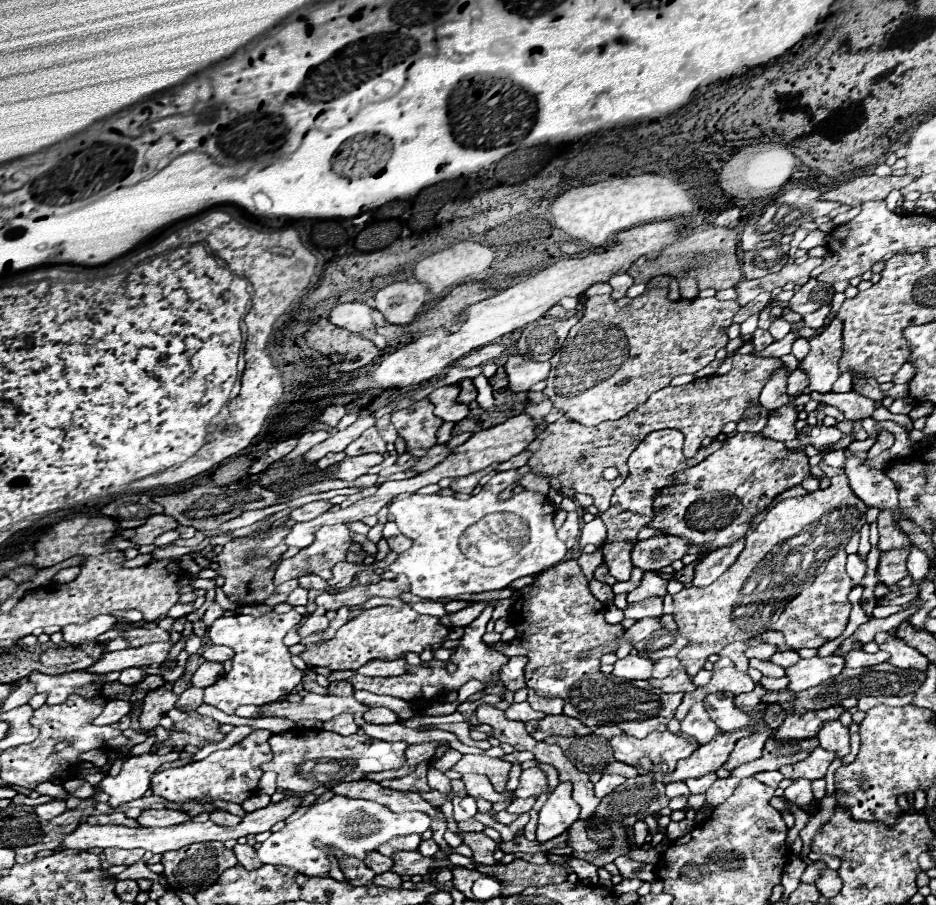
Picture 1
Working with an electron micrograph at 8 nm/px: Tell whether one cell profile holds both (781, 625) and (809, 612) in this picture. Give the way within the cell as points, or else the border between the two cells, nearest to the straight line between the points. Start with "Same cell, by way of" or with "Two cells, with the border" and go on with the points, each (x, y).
Same cell, by way of (793, 611)

